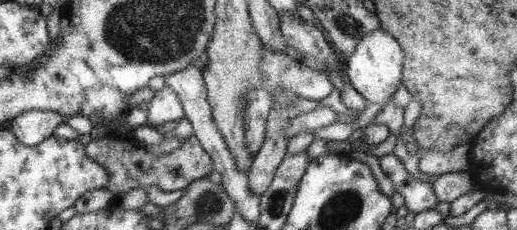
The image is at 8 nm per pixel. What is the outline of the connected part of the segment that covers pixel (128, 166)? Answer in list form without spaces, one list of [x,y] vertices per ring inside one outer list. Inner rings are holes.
[[[109,130],[103,138],[91,140],[85,147],[85,153],[108,170],[109,180],[105,188],[114,195],[123,195],[135,187],[148,189],[151,185],[168,192],[176,191],[188,187],[196,179],[206,177],[213,170],[211,156],[200,146],[196,136],[178,141],[176,149],[170,153],[150,155],[148,151],[138,149],[132,140],[117,138]]]

